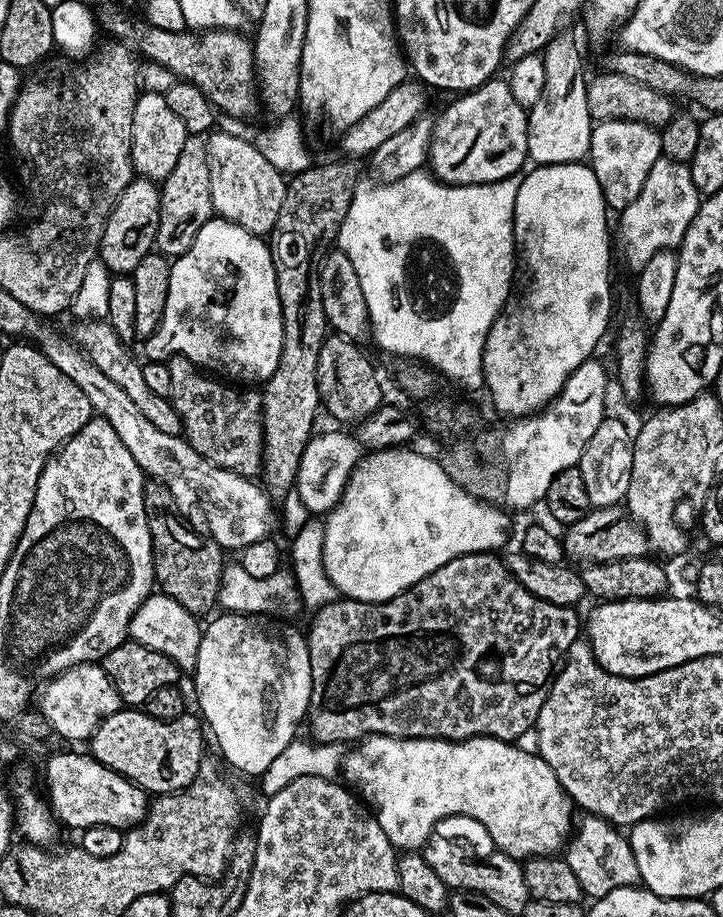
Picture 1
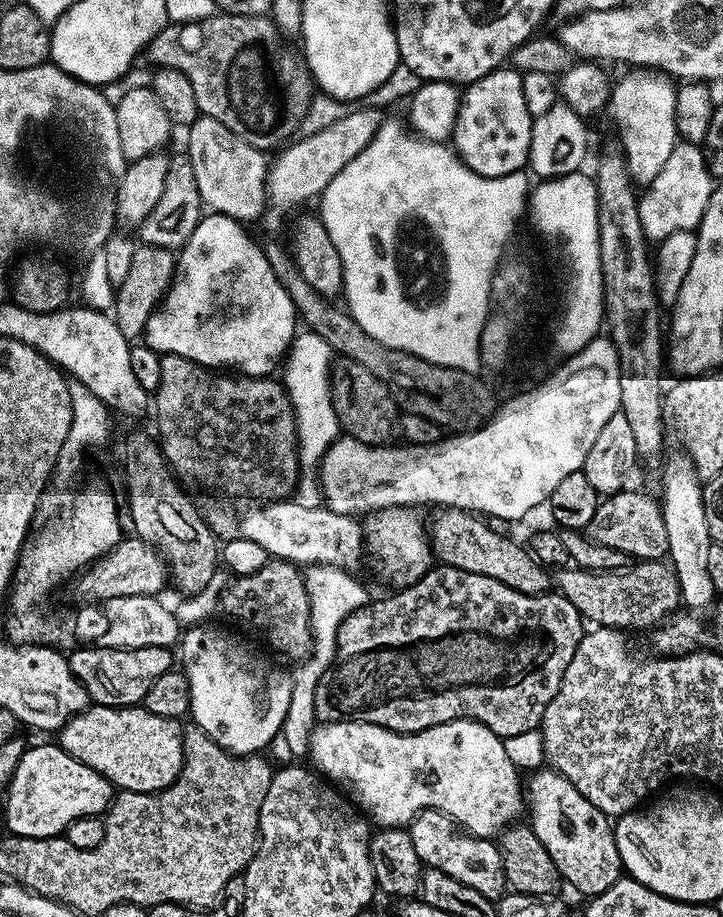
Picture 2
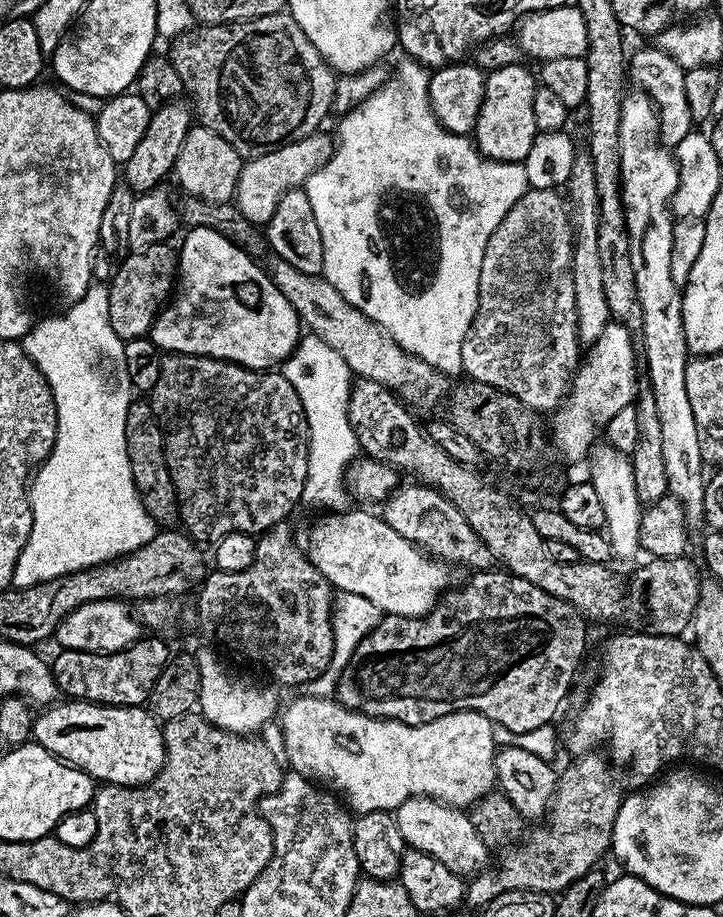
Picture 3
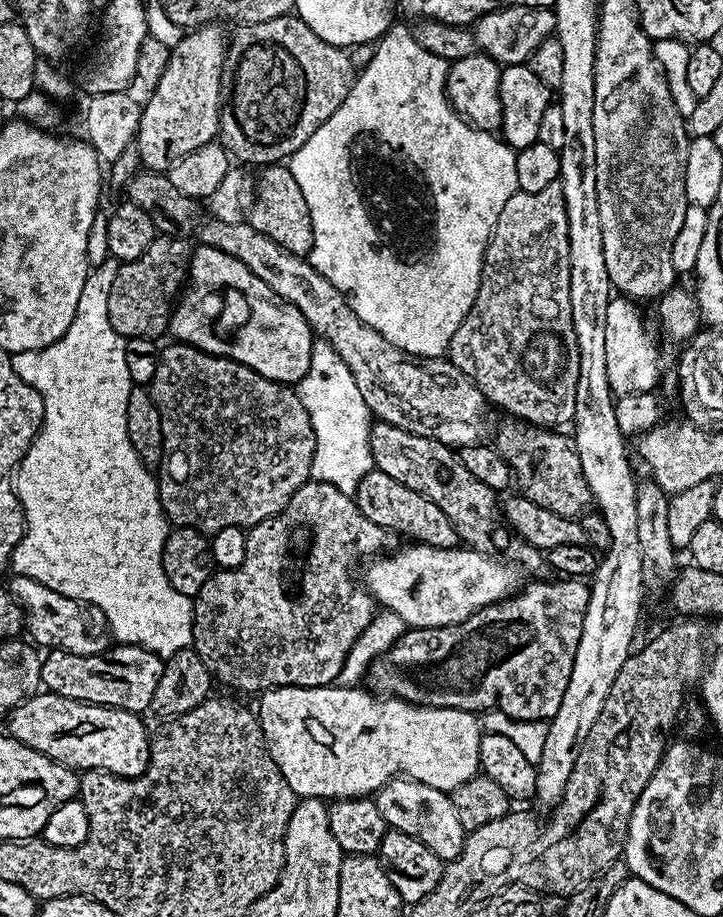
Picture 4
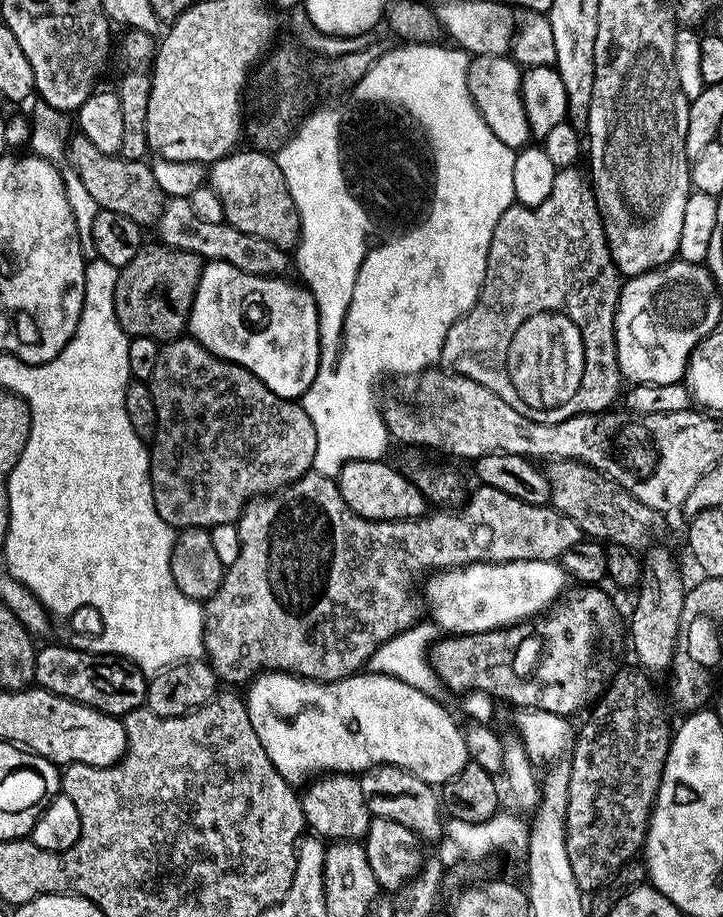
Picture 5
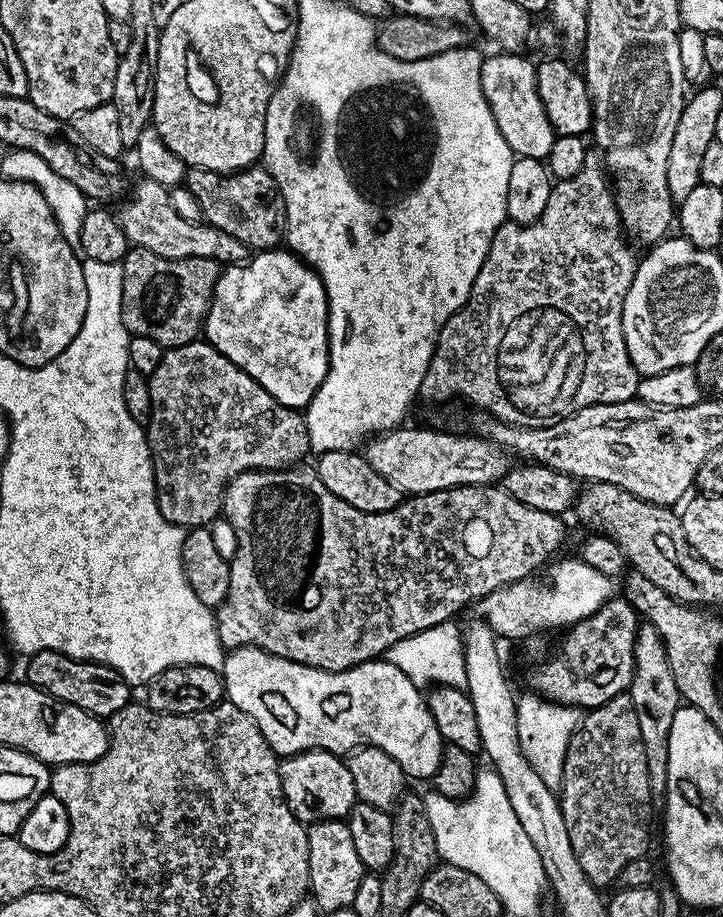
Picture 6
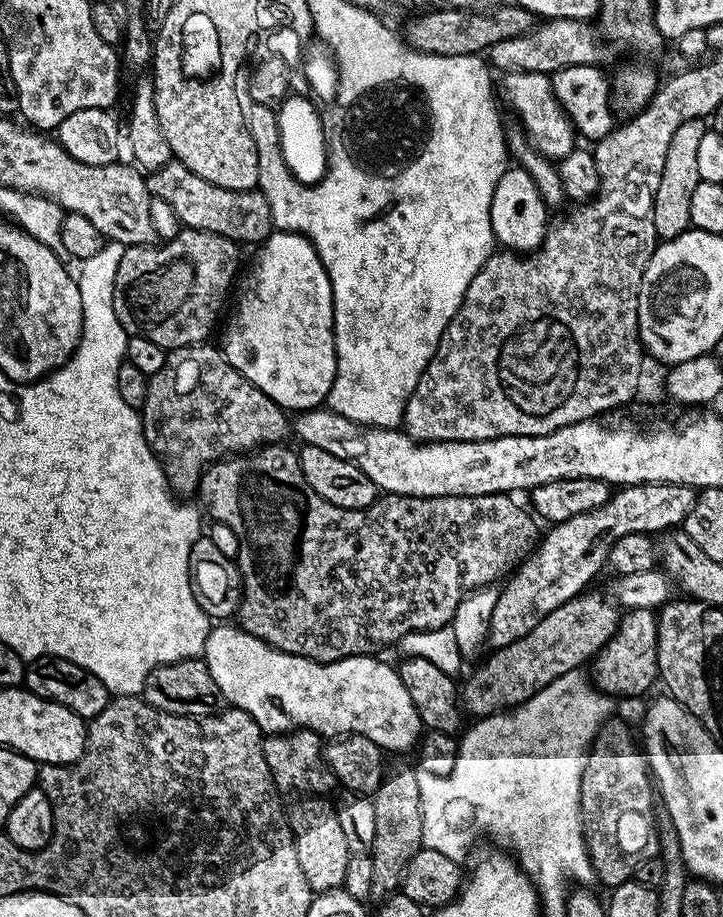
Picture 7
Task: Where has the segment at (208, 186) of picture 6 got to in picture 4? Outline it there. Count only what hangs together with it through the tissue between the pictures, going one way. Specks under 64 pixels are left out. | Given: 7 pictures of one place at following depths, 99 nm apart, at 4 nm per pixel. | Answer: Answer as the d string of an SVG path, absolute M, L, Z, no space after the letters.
M283 163L269 164L259 169L260 180L255 181L256 202L252 206L250 222L254 230L266 234L278 246L290 250L290 254L307 257L314 247L314 226L310 222L310 206L306 206L306 197L298 182L294 182L291 167Z

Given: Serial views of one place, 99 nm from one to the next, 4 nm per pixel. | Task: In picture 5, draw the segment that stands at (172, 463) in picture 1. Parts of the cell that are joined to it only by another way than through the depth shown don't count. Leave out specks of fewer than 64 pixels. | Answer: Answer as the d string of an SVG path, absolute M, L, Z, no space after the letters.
M515 560L437 570L427 580L422 596L427 611L428 608L432 611L431 622L445 633L465 636L495 628L509 628L512 624L547 613L561 599L564 583L569 583L570 578L564 567L554 560Z

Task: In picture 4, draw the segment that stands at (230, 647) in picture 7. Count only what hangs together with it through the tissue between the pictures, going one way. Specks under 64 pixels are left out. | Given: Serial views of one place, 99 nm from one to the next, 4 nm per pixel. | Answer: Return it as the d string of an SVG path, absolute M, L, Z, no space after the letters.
M329 686L327 688L269 688L259 697L260 708L258 715L260 718L260 729L264 735L264 741L268 747L270 758L278 766L282 778L294 790L297 798L315 798L325 802L338 800L354 800L357 798L368 798L379 792L380 788L389 780L397 779L398 774L409 780L417 780L426 786L434 786L438 790L451 793L462 782L466 782L472 776L480 772L480 738L482 727L475 715L471 712L454 710L453 708L421 708L418 704L408 704L405 700L395 698L385 698L377 696L363 687L339 687Z

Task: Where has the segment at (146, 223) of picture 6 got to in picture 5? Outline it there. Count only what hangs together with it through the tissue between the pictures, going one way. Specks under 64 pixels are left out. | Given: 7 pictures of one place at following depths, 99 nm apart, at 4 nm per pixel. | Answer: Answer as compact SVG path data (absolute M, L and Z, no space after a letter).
M174 196L164 201L164 209L158 221L160 228L159 243L167 244L178 250L186 250L198 254L204 261L225 260L230 266L238 266L238 270L249 272L255 276L283 277L290 268L290 256L285 249L274 246L274 242L266 242L266 238L254 238L254 234L242 234L227 222L205 222L194 212L189 197Z

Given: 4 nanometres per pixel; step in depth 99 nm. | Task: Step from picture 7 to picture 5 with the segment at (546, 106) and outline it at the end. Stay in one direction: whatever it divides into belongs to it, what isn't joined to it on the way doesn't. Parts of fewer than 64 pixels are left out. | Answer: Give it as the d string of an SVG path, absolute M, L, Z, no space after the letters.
M472 56L468 61L466 82L478 114L486 118L486 126L494 130L494 138L506 142L513 150L519 150L529 143L532 128L528 125L526 110L520 93L521 65L507 56Z

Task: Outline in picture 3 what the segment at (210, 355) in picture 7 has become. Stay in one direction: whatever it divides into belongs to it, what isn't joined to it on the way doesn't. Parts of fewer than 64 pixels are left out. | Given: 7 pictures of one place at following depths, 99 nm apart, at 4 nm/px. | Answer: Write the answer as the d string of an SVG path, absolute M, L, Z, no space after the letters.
M190 354L161 355L162 371L158 374L158 382L154 382L154 390L150 393L150 403L154 414L164 431L164 453L170 470L170 478L176 491L178 520L183 531L197 542L215 542L226 538L226 534L250 532L263 534L275 524L283 524L288 515L301 503L304 495L304 483L308 477L308 419L302 410L302 402L298 398L298 390L290 386L290 382L280 370L257 370L244 368L241 364L229 364L227 360L215 360L213 356L191 356Z

